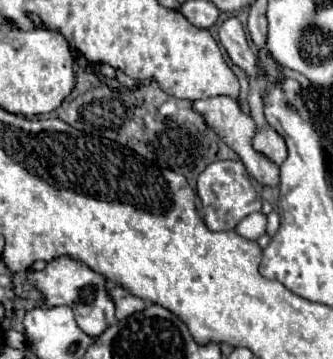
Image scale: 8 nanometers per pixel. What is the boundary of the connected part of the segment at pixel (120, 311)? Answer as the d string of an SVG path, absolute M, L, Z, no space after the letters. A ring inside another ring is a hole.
M109 286L109 290L111 290L111 298L115 302L115 308L117 308L117 314L115 314L117 320L123 320L123 318L127 318L127 316L131 316L131 314L135 314L147 306L145 300L133 296L129 290L125 290L121 286L119 288Z

